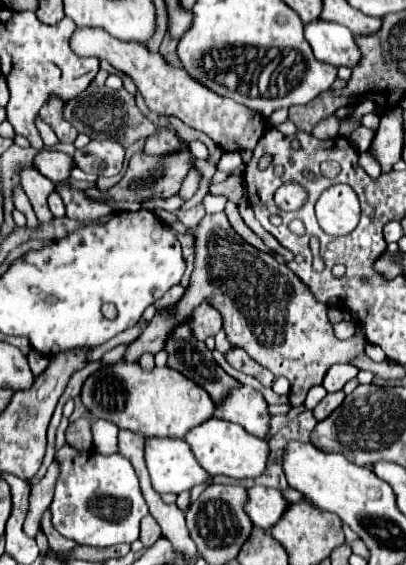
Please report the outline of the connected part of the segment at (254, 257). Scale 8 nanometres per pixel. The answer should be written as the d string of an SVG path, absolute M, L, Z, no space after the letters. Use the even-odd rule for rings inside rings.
M225 213L205 215L199 227L193 229L193 237L195 269L183 299L179 299L175 307L155 313L141 337L129 345L127 361L137 361L143 351L159 353L171 331L175 331L175 325L185 323L193 309L205 301L223 315L225 333L235 335L235 339L229 339L233 347L243 347L251 359L269 369L275 377L289 379L289 399L293 407L301 407L307 391L323 383L331 365L349 363L363 349L363 341L357 335L339 341L333 335L327 305L319 303L285 263L245 243L233 231Z

